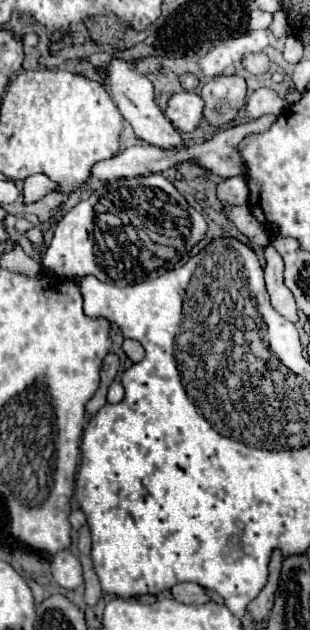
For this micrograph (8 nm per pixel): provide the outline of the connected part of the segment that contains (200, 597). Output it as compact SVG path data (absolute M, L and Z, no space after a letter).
M191 582L175 584L171 588L171 594L173 594L175 600L179 600L183 604L205 604L205 602L211 600L199 584L191 584Z

